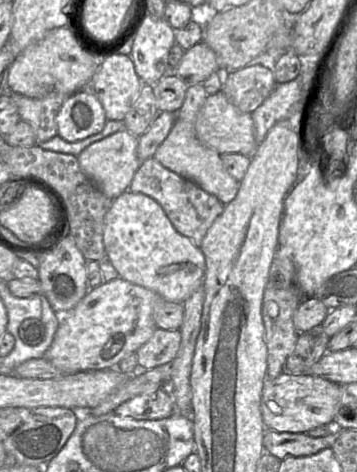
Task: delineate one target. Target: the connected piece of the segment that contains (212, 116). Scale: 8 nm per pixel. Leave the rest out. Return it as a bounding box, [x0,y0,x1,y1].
[195,91,258,157]

